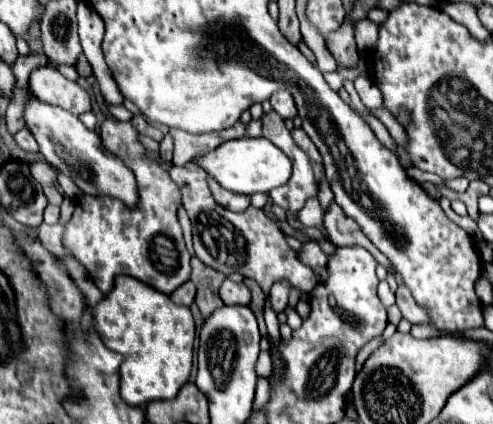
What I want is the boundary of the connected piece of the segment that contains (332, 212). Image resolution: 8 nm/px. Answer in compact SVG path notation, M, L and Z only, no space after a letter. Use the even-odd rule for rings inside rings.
M335 201L325 209L323 225L329 233L329 241L333 241L337 247L341 247L341 245L365 247L367 251L371 251L378 264L383 265L387 271L393 269L389 259L379 249L375 249L371 245L371 241L367 241L367 235L363 231L359 231L359 225L355 225L355 221L345 217L345 213L339 209L339 205Z

